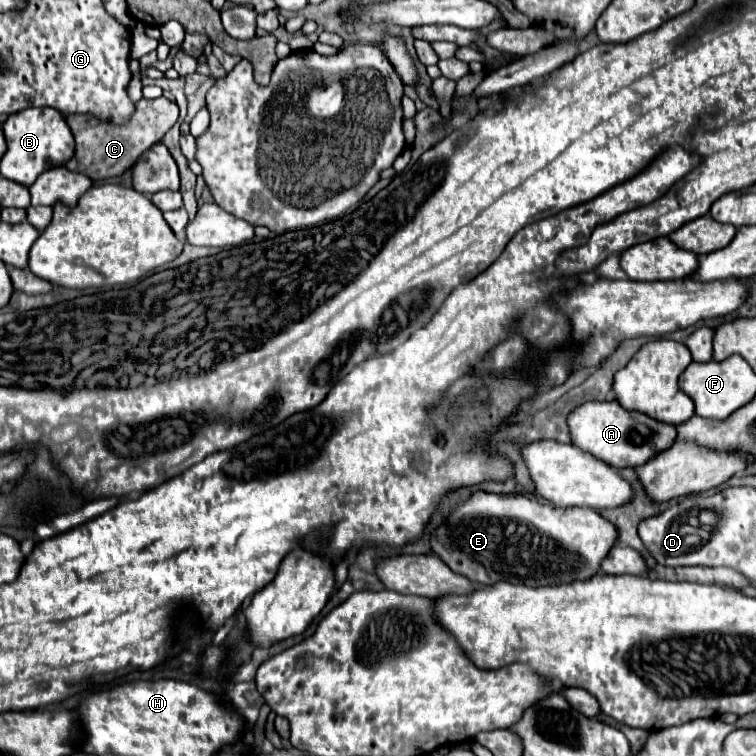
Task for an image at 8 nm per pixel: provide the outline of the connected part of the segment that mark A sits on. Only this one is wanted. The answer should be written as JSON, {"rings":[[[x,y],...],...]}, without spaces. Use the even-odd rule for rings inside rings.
{"rings":[[[590,400],[580,404],[570,412],[568,428],[574,446],[596,458],[602,458],[608,466],[614,468],[628,468],[628,466],[634,468],[638,464],[644,464],[656,452],[670,448],[676,438],[676,426],[660,424],[648,416],[642,416],[640,412],[626,412],[624,408],[620,408],[616,400],[614,402]],[[658,436],[660,436],[660,444],[658,444]]]}

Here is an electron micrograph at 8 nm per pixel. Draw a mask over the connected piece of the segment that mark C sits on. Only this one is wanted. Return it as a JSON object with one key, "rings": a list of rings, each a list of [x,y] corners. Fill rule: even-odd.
{"rings":[[[142,98],[136,104],[136,112],[124,126],[114,126],[112,122],[102,122],[94,118],[92,114],[70,114],[66,116],[66,122],[74,134],[76,140],[76,152],[66,162],[66,168],[72,172],[82,172],[90,180],[104,180],[112,176],[120,176],[128,168],[136,164],[136,160],[154,144],[158,144],[164,134],[176,124],[178,120],[178,106],[176,102],[170,102],[168,98],[156,98],[146,100]]]}

